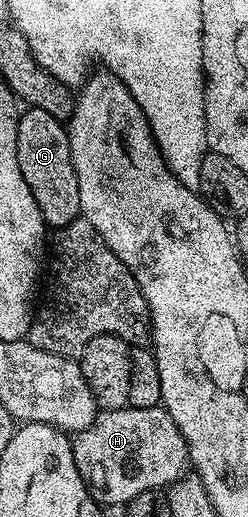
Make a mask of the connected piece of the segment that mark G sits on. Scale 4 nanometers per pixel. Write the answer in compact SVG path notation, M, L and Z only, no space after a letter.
M38 107L22 110L17 121L17 156L19 173L23 173L23 181L27 181L27 189L31 189L31 197L35 197L35 205L39 205L46 224L56 229L79 218L79 181L71 161L66 124Z

